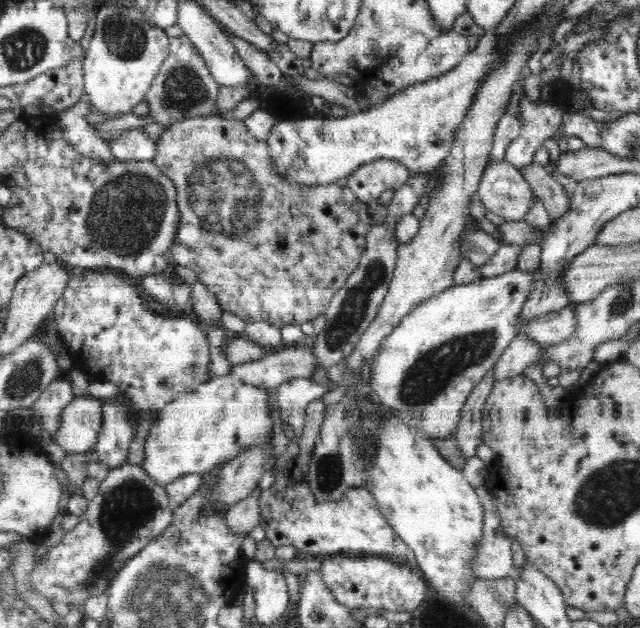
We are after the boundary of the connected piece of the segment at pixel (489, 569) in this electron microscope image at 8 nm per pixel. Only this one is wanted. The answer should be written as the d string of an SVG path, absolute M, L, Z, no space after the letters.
M485 485L474 487L483 507L483 538L477 544L477 558L473 560L473 573L479 579L519 578L521 567L513 564L510 536L502 530L501 521L494 507L492 495Z

